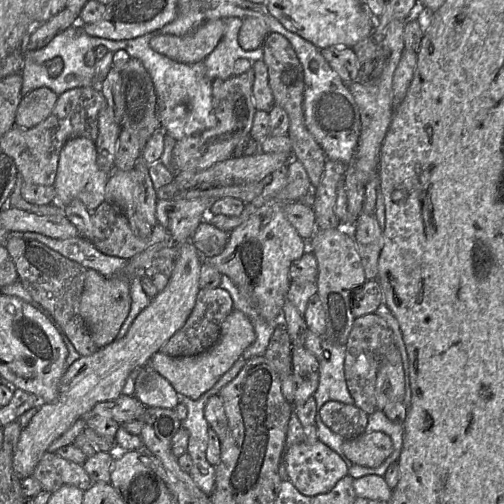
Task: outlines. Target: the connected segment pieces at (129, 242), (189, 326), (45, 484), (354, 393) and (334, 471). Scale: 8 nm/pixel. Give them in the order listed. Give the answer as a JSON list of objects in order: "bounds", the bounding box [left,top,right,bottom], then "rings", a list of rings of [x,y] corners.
[{"bounds":[91,199,171,259],"rings":[[[107,199],[91,211],[91,219],[105,234],[104,239],[92,243],[102,253],[110,256],[130,259],[148,247],[171,237],[168,230],[159,223],[152,227],[149,237],[135,235],[130,227],[129,218]]]},{"bounds":[159,287,233,357],"rings":[[[221,287],[200,289],[195,306],[185,324],[160,347],[159,351],[172,357],[195,356],[207,351],[217,342],[222,323],[233,309],[233,300],[227,290]]]},{"bounds":[32,451,94,493],"rings":[[[48,451],[36,465],[32,477],[40,483],[44,491],[50,493],[63,485],[73,485],[85,491],[94,483],[81,464]]]},{"bounds":[344,313,395,415],"rings":[[[376,313],[355,318],[353,327],[345,344],[344,376],[354,405],[367,415],[377,410],[375,384],[378,369],[388,351],[394,347],[395,339],[392,329]]]},{"bounds":[283,440,348,496],"rings":[[[320,440],[313,444],[303,441],[292,445],[284,454],[283,464],[286,477],[306,496],[327,493],[342,477],[348,475],[348,467],[339,454]]]}]

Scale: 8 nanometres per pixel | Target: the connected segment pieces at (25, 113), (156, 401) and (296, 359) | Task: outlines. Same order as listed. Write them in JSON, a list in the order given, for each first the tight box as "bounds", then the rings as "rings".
[{"bounds":[14,87,58,129],"rings":[[[40,87],[24,95],[18,105],[14,126],[30,129],[40,124],[52,112],[58,95],[47,87]]]},{"bounds":[134,369,179,409],"rings":[[[154,369],[147,374],[141,385],[135,385],[134,395],[146,407],[174,409],[179,403],[174,387]]]},{"bounds":[292,346,319,406],"rings":[[[292,346],[292,377],[295,384],[293,406],[303,405],[314,396],[319,384],[318,359],[304,346]]]}]

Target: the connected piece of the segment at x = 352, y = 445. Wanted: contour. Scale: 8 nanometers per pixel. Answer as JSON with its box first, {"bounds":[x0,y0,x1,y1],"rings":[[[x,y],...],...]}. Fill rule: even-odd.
{"bounds":[342,431,394,468],"rings":[[[375,431],[344,440],[342,450],[353,464],[375,468],[392,454],[394,447],[387,434]]]}

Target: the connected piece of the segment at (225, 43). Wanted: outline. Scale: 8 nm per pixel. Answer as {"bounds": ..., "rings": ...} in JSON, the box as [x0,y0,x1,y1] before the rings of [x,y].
{"bounds":[205,17,264,81],"rings":[[[229,17],[224,19],[225,32],[223,37],[205,59],[205,73],[212,81],[214,79],[228,79],[232,77],[233,66],[237,59],[245,58],[252,63],[262,60],[264,56],[263,46],[255,50],[244,50],[239,42],[238,35],[243,19],[239,17]]]}

